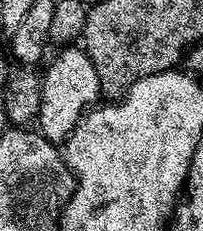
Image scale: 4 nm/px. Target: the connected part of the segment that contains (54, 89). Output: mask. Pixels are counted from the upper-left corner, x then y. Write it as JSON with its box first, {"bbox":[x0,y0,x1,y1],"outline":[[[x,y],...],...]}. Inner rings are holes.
{"bbox":[35,47,102,143],"outline":[[[65,47],[58,53],[61,54],[53,62],[50,60],[44,66],[45,73],[40,74],[41,98],[35,125],[42,137],[54,143],[64,143],[79,123],[81,116],[89,112],[94,102],[102,96],[102,91],[99,75],[95,75],[95,63],[91,63],[84,48]]]}

